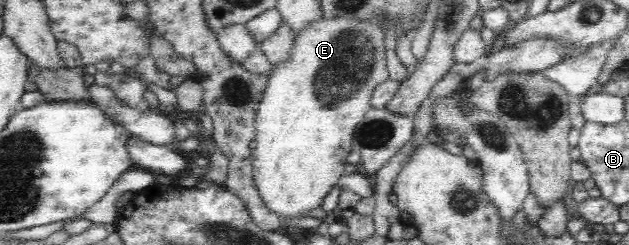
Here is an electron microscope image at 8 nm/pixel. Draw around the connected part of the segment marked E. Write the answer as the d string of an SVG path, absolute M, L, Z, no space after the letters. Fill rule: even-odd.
M333 16L315 20L313 24L307 24L307 28L303 28L297 36L294 36L293 48L291 48L291 56L287 60L283 60L281 64L273 66L268 73L267 86L263 92L260 108L257 112L255 128L257 146L252 150L252 175L255 186L259 191L261 200L265 203L271 212L284 222L287 218L309 218L309 211L319 208L323 204L323 198L329 194L337 186L339 179L345 175L344 165L347 163L347 156L351 152L352 140L356 127L363 120L365 113L371 110L371 95L375 88L381 83L389 79L388 68L384 47L384 31L374 22L374 20L359 20L355 17Z

